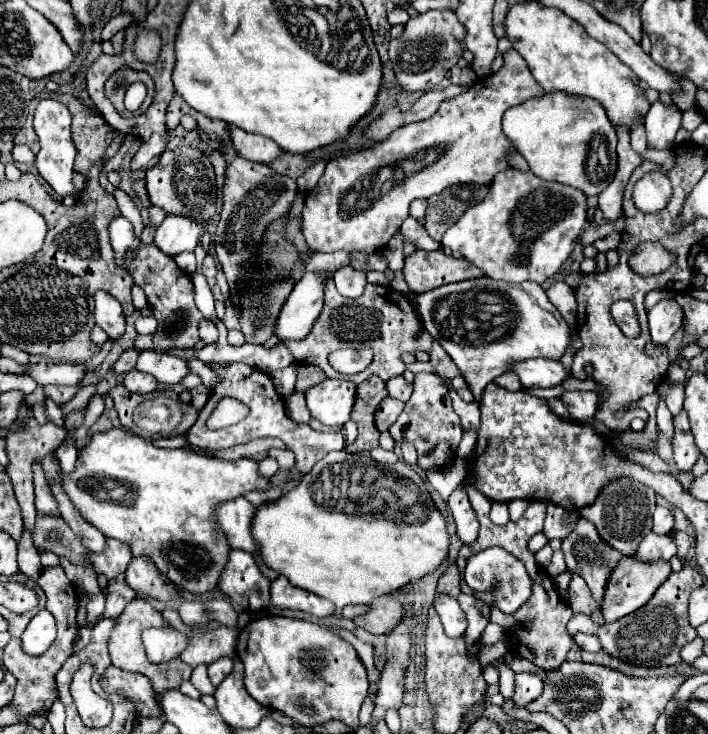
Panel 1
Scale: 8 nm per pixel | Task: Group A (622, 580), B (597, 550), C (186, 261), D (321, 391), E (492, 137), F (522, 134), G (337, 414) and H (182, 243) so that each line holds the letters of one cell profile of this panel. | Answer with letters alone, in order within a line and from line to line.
A
B
C
D G
E
F
H

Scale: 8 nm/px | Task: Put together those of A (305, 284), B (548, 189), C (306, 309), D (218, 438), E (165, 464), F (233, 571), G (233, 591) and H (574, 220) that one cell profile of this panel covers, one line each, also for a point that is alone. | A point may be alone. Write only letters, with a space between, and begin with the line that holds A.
A C
B H
D
E
F G

